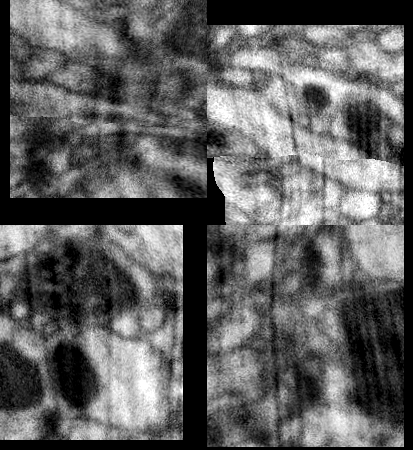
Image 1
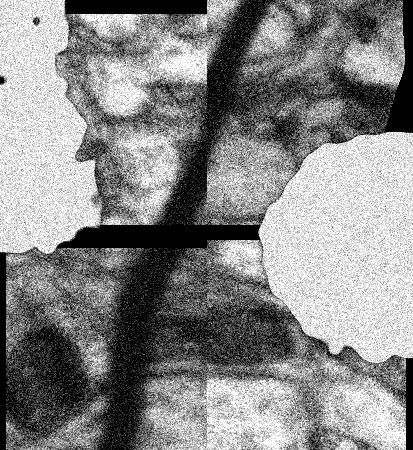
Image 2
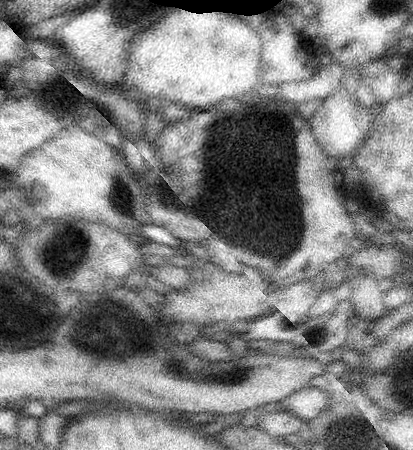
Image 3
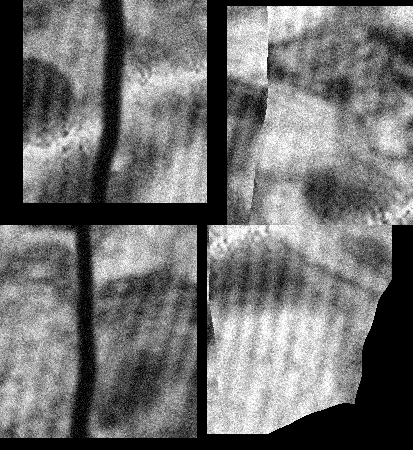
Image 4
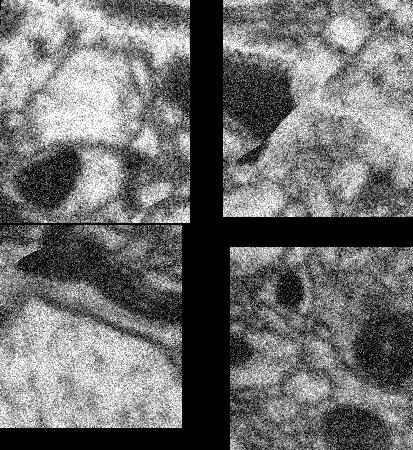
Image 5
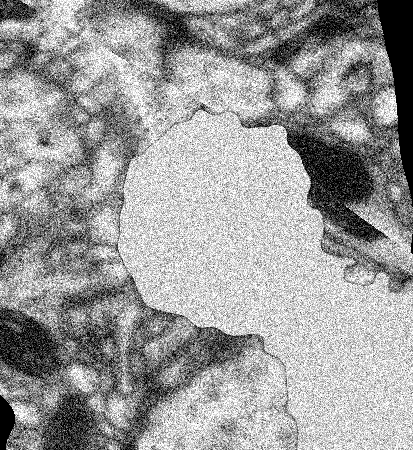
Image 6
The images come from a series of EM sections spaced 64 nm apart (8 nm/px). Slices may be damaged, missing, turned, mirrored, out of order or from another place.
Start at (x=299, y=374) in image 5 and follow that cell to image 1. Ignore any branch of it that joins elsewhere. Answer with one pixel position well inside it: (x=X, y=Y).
(x=358, y=206)

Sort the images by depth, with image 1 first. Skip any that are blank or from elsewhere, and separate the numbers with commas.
1, 3, 5, 2, 4, 6

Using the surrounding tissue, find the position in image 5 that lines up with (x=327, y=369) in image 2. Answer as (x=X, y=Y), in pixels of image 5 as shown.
(x=1, y=248)

